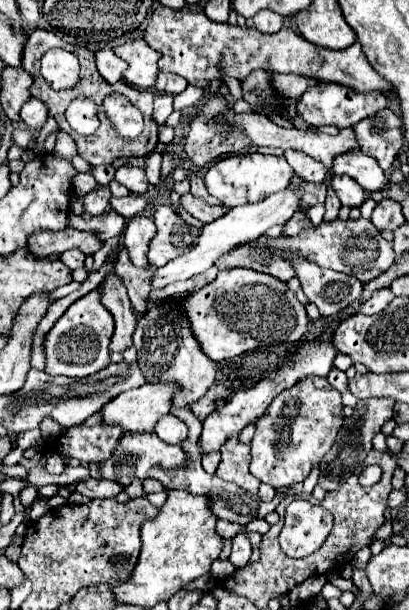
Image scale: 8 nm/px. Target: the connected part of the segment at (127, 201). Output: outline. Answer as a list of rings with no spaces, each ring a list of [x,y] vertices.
[[[129,194],[125,198],[111,198],[111,206],[113,209],[121,214],[123,218],[131,218],[135,214],[139,214],[139,210],[143,212],[143,208],[147,206],[147,200],[143,196],[137,196],[137,194]]]

